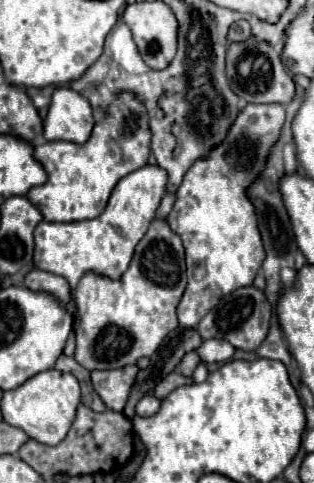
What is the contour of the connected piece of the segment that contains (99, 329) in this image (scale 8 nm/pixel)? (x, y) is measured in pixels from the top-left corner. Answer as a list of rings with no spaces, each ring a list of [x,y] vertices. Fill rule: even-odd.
[[[155,219],[149,231],[139,241],[139,245],[135,247],[131,265],[121,275],[121,279],[109,279],[93,271],[81,277],[75,289],[75,303],[81,317],[81,325],[77,331],[77,349],[75,349],[77,363],[81,363],[87,371],[95,371],[95,369],[119,369],[137,363],[137,359],[141,357],[151,357],[155,349],[161,345],[161,341],[167,337],[167,333],[179,327],[175,307],[185,291],[185,285],[187,285],[187,275],[185,275],[185,255],[181,239],[177,233],[171,231],[165,219]]]

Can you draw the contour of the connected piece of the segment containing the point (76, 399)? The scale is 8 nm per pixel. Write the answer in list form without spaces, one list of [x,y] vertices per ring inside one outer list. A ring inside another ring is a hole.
[[[47,369],[43,373],[33,375],[19,387],[5,391],[1,401],[1,411],[3,411],[3,419],[9,425],[23,429],[31,439],[45,445],[57,445],[59,441],[65,439],[75,419],[75,411],[79,403],[81,403],[79,381],[71,373]]]

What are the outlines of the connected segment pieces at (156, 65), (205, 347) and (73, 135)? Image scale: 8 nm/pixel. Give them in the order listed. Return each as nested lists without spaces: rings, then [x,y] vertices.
[[[137,1],[125,7],[123,21],[129,25],[143,61],[151,69],[165,69],[177,51],[177,19],[161,1]]]
[[[205,339],[197,349],[197,355],[205,363],[225,363],[233,357],[235,347],[223,339]]]
[[[61,87],[55,89],[51,97],[51,105],[43,121],[43,137],[47,141],[63,139],[85,143],[91,135],[93,123],[95,119],[89,101],[81,93],[69,87]]]

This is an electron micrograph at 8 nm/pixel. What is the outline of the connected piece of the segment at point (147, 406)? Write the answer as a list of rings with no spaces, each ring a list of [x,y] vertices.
[[[145,395],[139,403],[137,403],[137,415],[139,417],[151,417],[159,411],[161,401],[155,395]]]

